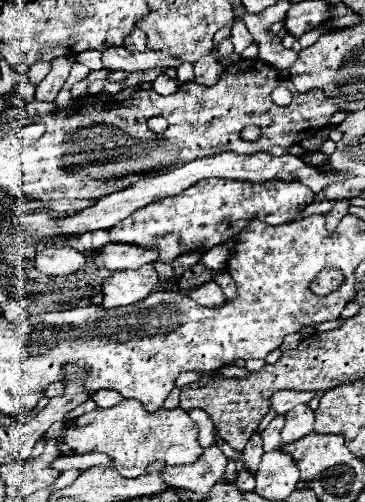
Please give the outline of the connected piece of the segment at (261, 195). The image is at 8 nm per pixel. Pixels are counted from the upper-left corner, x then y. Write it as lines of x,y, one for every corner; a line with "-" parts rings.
208,179
198,181
174,197
166,197
164,201
156,201
144,209
138,209
132,213
132,217
126,217
108,229
108,235
114,243
130,243
144,249
154,249
158,251
158,263
170,265
182,253
206,253
210,247
238,237
238,233
254,219
260,219
268,225
288,223
296,219
296,213
312,201
314,193
304,189
304,185
298,181
274,179
250,183
236,179

